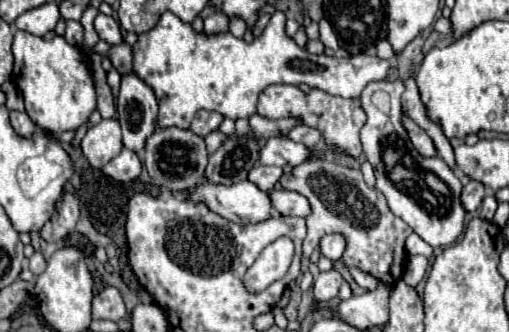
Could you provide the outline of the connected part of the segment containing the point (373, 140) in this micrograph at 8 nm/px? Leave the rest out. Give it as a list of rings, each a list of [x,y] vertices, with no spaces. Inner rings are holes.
[[[394,80],[390,84],[386,82],[372,82],[364,88],[360,102],[366,112],[366,122],[360,130],[360,140],[366,158],[376,170],[376,188],[386,196],[390,210],[402,218],[424,242],[430,246],[450,246],[462,236],[464,224],[466,224],[466,210],[460,202],[462,184],[458,176],[446,166],[442,158],[424,158],[420,156],[400,118],[402,118],[402,98],[404,84],[402,80]],[[388,92],[390,106],[378,100],[378,94]]]

